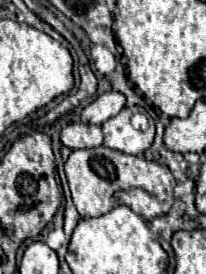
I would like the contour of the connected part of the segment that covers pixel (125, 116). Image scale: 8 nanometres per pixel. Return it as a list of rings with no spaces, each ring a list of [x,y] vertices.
[[[125,107],[119,115],[107,119],[103,123],[103,145],[105,147],[111,147],[111,149],[117,149],[121,153],[127,153],[127,155],[141,155],[145,153],[151,143],[153,143],[153,137],[155,137],[155,123],[153,119],[149,117],[149,113],[143,109],[143,107]]]

